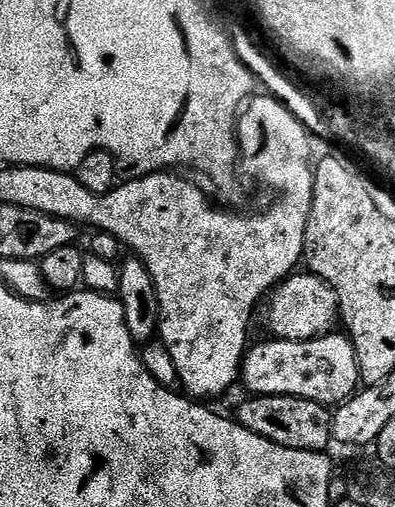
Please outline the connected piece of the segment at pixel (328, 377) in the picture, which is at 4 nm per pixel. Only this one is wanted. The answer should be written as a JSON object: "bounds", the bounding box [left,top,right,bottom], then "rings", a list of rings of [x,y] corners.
{"bounds":[240,332,361,406],"rings":[[[342,332],[326,334],[312,341],[271,339],[247,351],[240,375],[251,395],[300,396],[325,406],[338,406],[357,393],[361,378],[354,345]]]}

